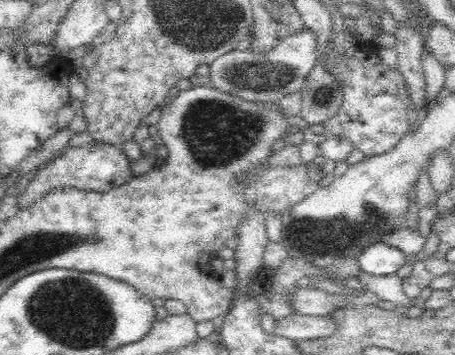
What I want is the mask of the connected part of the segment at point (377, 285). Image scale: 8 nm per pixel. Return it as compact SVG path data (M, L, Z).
M361 271L359 276L359 282L363 284L366 290L370 290L373 294L376 294L380 300L385 302L392 302L396 306L402 306L403 308L411 308L413 304L426 304L427 298L429 298L433 289L431 287L424 288L417 298L409 298L402 287L402 280L397 273L387 274L387 276L373 276Z

